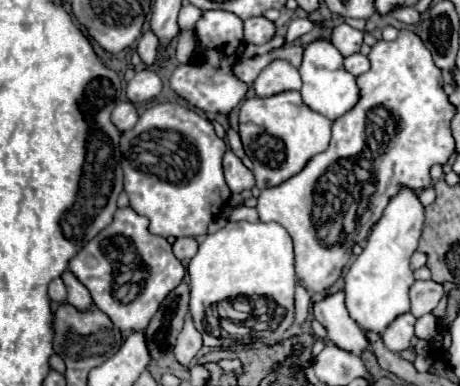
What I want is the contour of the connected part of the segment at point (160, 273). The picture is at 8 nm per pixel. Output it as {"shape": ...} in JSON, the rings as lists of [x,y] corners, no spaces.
{"shape":[[[119,207],[113,215],[111,225],[107,225],[103,231],[99,231],[71,261],[69,269],[77,275],[77,279],[91,291],[93,303],[109,315],[109,319],[121,329],[121,331],[143,331],[155,311],[159,309],[161,301],[183,281],[185,267],[181,261],[173,255],[171,243],[165,237],[149,233],[149,219],[137,215],[131,207]]]}

